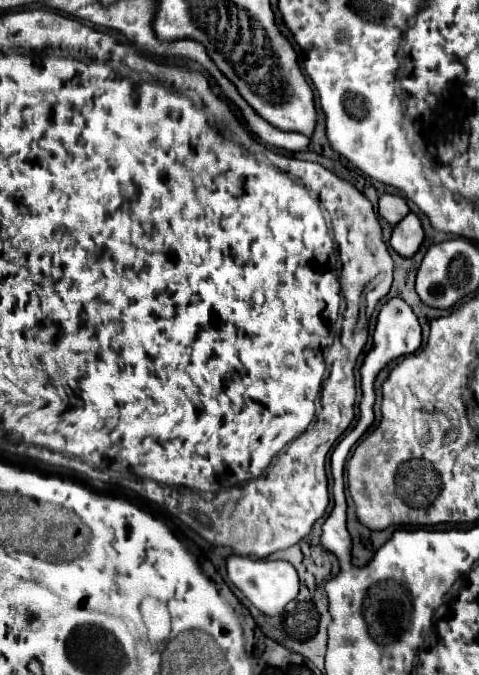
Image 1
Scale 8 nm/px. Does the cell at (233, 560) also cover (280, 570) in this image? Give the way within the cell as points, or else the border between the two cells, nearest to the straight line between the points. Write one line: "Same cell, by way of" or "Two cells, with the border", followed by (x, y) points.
Same cell, by way of (257, 570)

